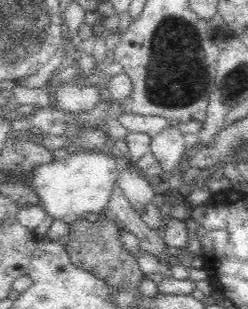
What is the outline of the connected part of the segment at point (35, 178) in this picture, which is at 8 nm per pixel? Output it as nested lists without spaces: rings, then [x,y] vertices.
[[[98,151],[72,152],[50,164],[36,166],[30,176],[24,176],[30,187],[36,191],[43,210],[54,220],[72,225],[85,214],[104,214],[112,196],[112,190],[117,185],[120,172],[116,167],[116,154],[104,154]]]

